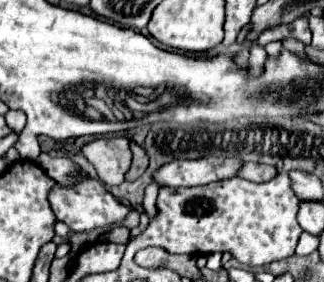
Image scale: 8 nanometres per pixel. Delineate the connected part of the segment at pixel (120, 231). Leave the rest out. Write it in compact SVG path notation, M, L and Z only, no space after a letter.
M114 227L114 229L106 231L102 237L106 237L108 241L118 241L118 243L128 243L132 239L130 229L126 229L126 227Z

